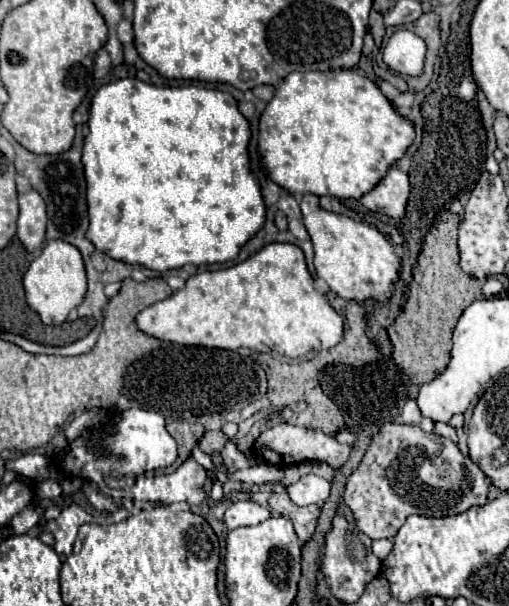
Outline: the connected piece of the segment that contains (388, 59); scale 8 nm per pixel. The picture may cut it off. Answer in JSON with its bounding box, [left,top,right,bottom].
[384,30,426,76]

